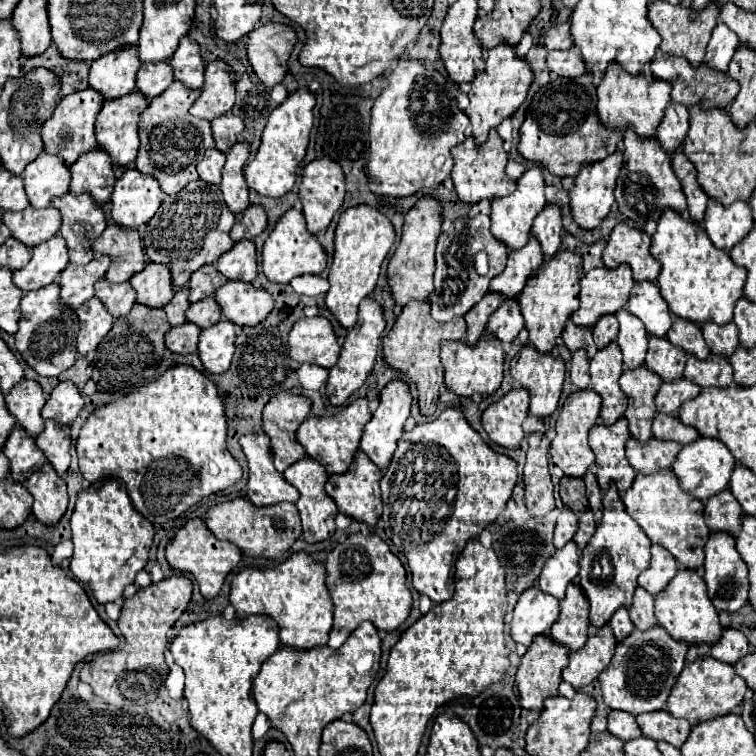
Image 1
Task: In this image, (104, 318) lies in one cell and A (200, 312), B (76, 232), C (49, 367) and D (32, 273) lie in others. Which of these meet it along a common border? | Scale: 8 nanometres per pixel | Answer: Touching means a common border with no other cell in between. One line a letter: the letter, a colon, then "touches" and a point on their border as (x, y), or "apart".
A: apart
B: apart
C: touches (77, 332)
D: apart

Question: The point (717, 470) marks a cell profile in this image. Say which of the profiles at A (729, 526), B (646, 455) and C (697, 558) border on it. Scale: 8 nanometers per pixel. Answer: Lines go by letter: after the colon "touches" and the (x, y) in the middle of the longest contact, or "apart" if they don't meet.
A: touches (714, 494)
B: touches (676, 457)
C: touches (683, 489)

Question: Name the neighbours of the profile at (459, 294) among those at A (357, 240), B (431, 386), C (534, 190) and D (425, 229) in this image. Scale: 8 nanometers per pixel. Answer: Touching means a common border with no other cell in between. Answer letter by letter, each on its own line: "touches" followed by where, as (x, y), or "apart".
A: apart
B: touches (439, 321)
C: touches (495, 237)
D: touches (435, 266)

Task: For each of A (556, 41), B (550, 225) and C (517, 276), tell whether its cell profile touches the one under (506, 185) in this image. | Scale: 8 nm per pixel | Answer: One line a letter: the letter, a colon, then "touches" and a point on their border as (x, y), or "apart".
A: apart
B: apart
C: apart

